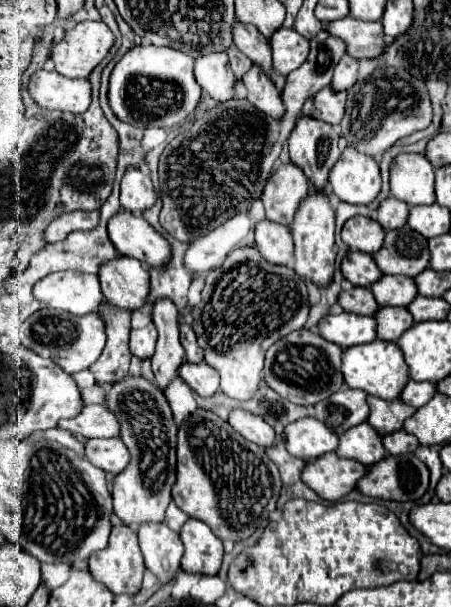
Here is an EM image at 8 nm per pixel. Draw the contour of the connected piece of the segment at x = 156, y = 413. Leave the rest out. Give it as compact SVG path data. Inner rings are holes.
M126 376L126 380L118 382L118 386L108 388L106 406L114 410L120 420L120 438L132 454L130 468L114 478L114 512L132 530L144 522L164 522L166 508L172 502L170 490L176 482L176 426L172 410L164 394L154 384L146 378L134 376Z

